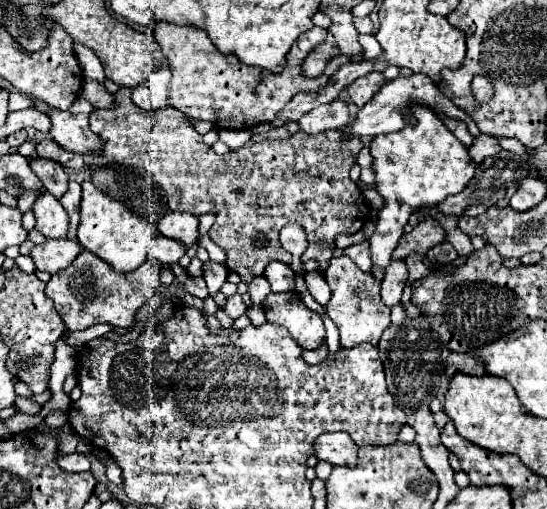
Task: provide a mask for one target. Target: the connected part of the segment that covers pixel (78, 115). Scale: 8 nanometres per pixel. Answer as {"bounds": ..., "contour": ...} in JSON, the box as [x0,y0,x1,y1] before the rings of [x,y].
{"bounds":[47,97,101,153],"contour":[[[83,97],[75,99],[67,111],[51,107],[51,111],[47,111],[47,117],[51,119],[51,139],[73,153],[101,153],[101,139],[89,129],[91,111],[93,105]]]}

